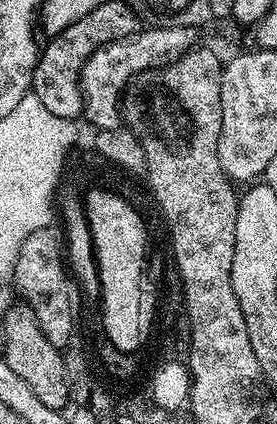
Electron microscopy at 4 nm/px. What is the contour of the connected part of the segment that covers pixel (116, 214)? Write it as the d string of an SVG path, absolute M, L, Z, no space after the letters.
M94 188L85 193L84 205L91 242L100 257L102 284L106 284L106 328L114 336L118 348L134 348L142 332L142 309L144 293L138 281L140 251L148 246L146 224L142 216L122 196L106 188Z

